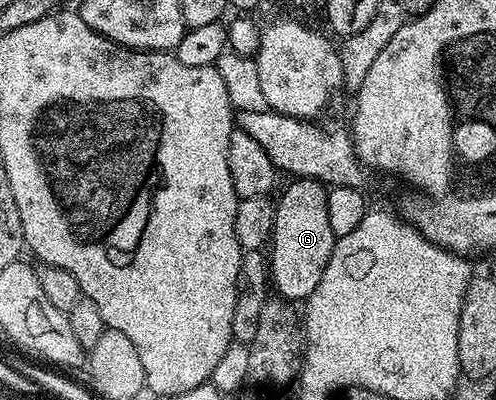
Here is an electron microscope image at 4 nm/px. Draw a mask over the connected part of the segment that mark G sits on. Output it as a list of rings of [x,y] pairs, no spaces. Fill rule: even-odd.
[[[293,179],[290,184],[275,199],[273,232],[267,244],[268,278],[272,290],[280,298],[305,301],[323,277],[335,236],[331,233],[331,217],[327,217],[329,193],[326,184],[314,179]]]

